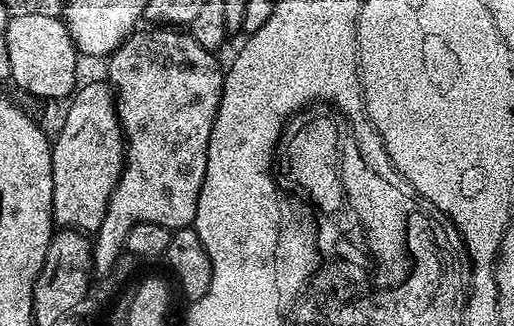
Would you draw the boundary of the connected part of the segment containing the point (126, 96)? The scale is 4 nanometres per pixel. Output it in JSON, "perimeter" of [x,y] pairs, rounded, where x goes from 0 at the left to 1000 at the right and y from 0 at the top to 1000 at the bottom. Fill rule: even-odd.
{"perimeter":[[[300,77],[294,95],[263,89],[214,172],[206,206],[210,252],[222,282],[230,368],[237,374],[237,411],[245,445],[245,497],[230,546],[226,580],[206,632],[195,702],[181,712],[183,831],[206,844],[222,804],[241,782],[249,702],[257,690],[296,678],[333,702],[366,696],[381,666],[381,629],[389,580],[397,567],[397,531],[405,494],[405,433],[412,420],[412,383],[428,334],[436,206],[424,196],[426,172],[397,150],[368,101],[333,89],[323,77]]]}

